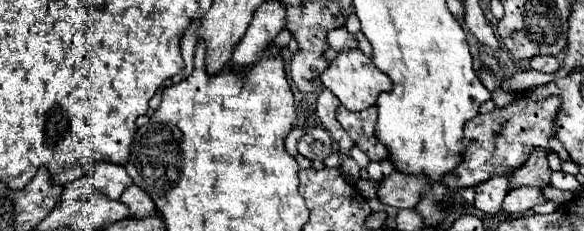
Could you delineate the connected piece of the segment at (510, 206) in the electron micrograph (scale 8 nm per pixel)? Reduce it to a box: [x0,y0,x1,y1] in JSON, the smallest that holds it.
[502,186,546,212]

